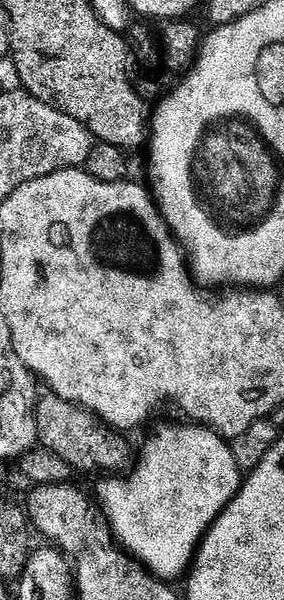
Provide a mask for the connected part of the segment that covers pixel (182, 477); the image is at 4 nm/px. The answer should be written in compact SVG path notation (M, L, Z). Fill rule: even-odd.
M173 423L170 427L159 428L150 437L149 447L142 449L141 460L132 464L128 474L102 478L105 480L97 487L97 495L101 498L100 510L120 546L149 574L162 581L174 581L181 574L182 578L190 570L197 548L209 532L210 525L236 497L243 482L243 472L236 465L230 444L204 425L188 426Z

